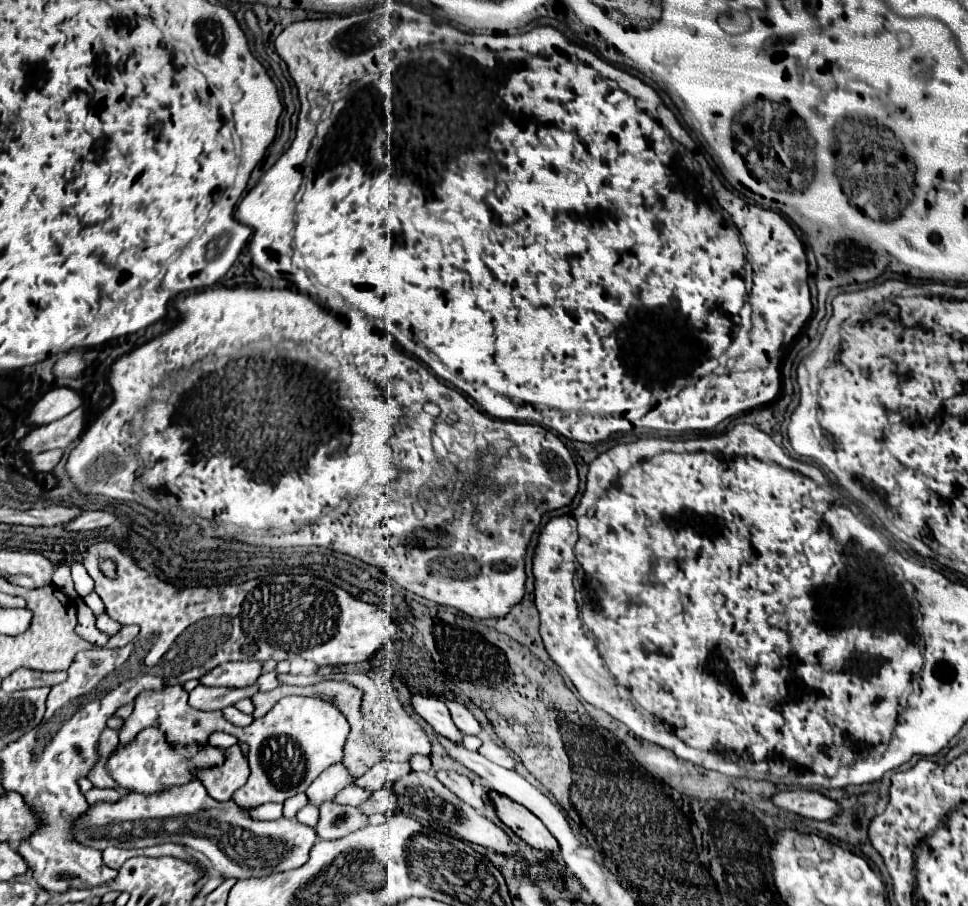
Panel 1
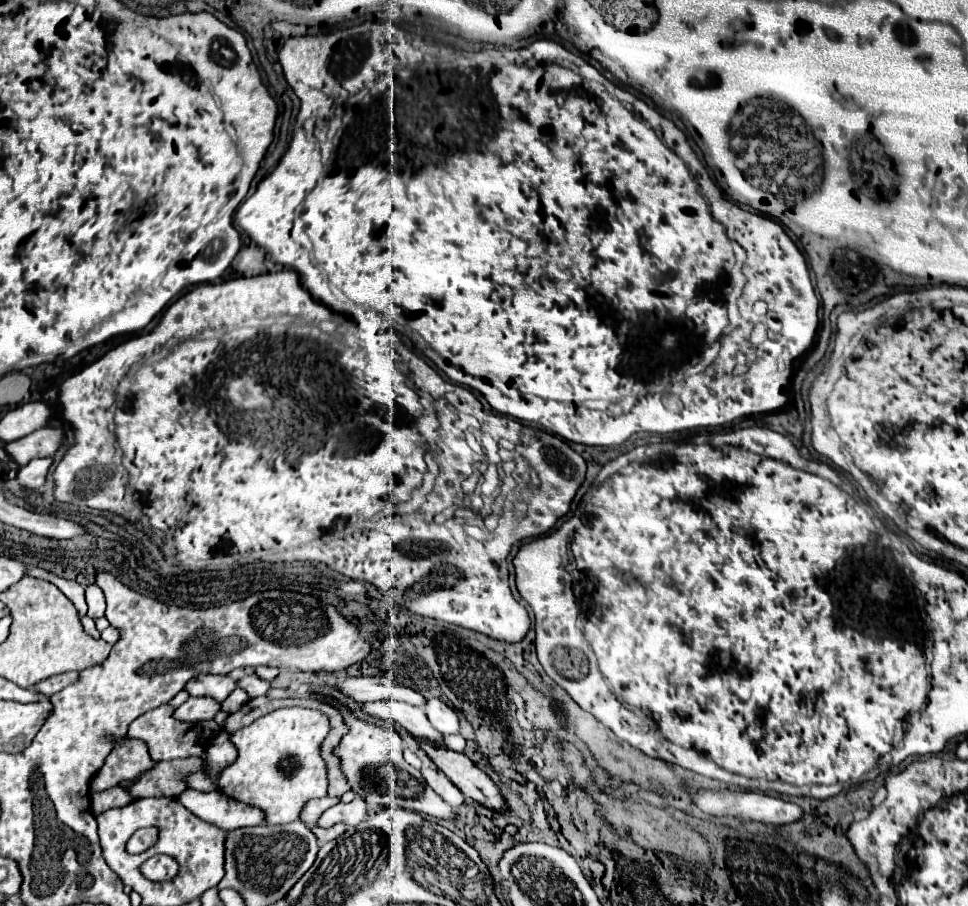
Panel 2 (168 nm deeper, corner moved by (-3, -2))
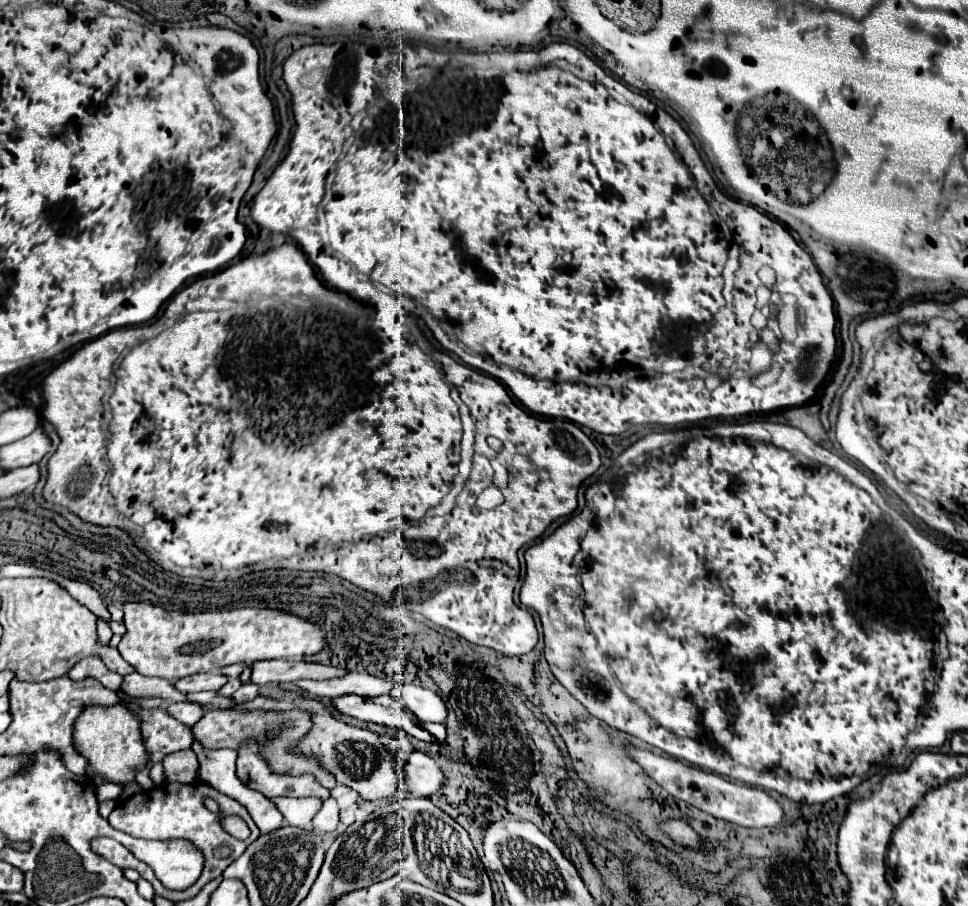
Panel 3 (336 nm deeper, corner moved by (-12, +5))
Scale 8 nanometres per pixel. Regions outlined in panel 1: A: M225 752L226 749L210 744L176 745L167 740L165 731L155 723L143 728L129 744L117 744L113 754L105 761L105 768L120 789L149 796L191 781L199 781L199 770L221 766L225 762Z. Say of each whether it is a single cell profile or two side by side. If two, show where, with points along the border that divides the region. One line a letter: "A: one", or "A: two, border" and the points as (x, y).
A: one

